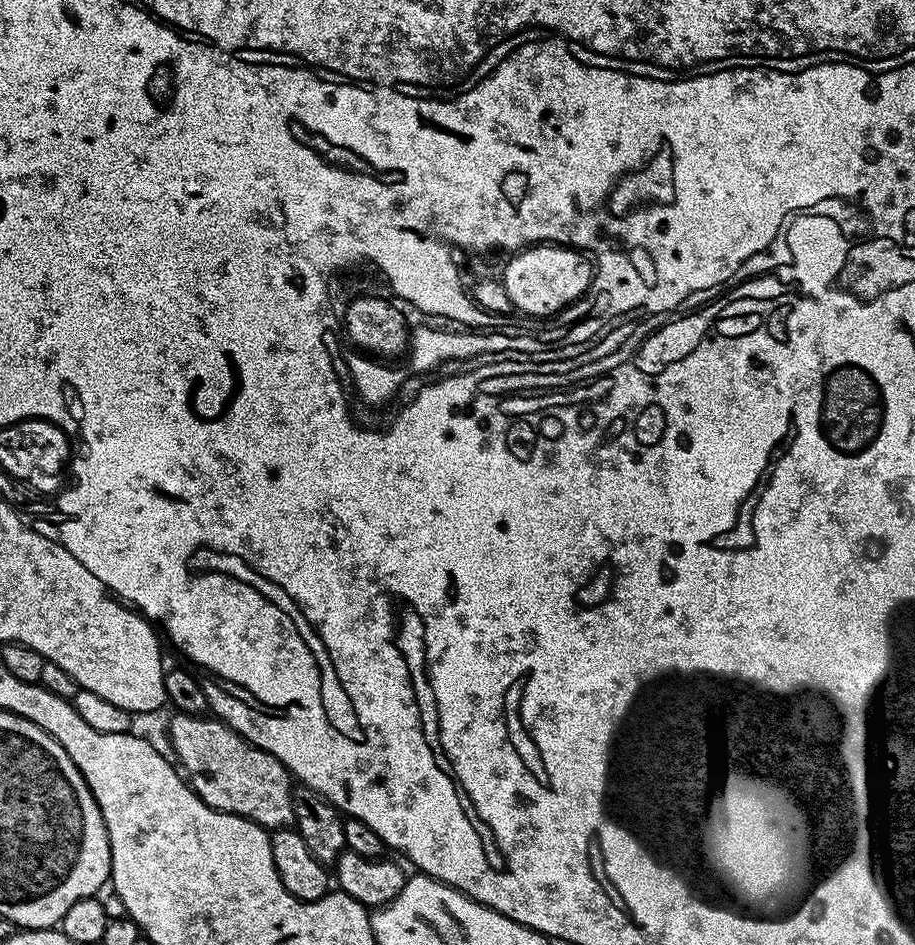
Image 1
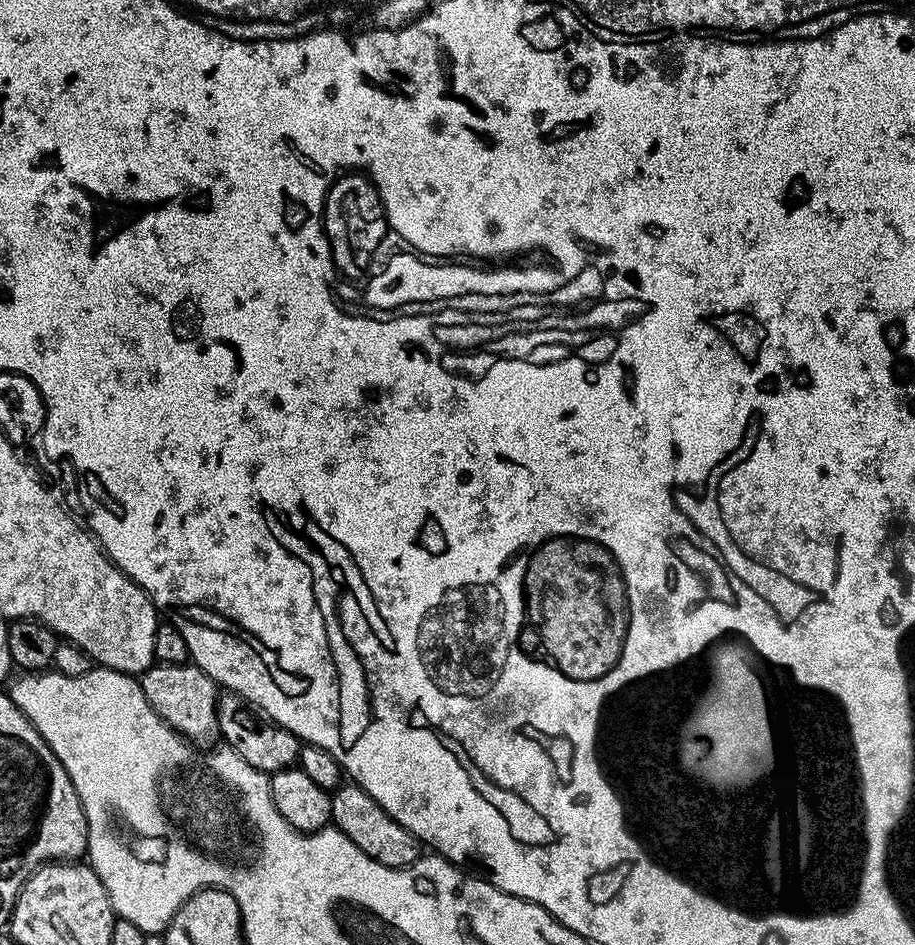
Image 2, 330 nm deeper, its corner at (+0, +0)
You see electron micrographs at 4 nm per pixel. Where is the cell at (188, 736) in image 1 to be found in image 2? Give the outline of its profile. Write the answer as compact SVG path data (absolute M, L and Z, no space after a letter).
M156 664L143 673L139 681L146 702L185 740L197 746L208 746L212 739L220 736L216 717L218 686L195 664Z

